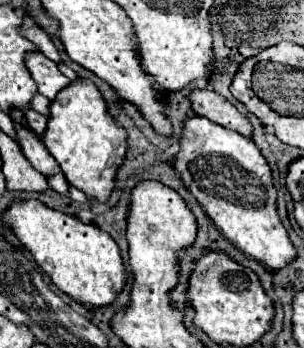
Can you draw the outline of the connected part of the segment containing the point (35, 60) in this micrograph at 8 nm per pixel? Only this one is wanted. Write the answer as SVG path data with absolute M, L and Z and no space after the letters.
M29 54L27 68L31 68L31 76L35 76L39 94L47 96L49 100L55 100L57 92L71 84L71 80L59 70L59 66L43 54Z

